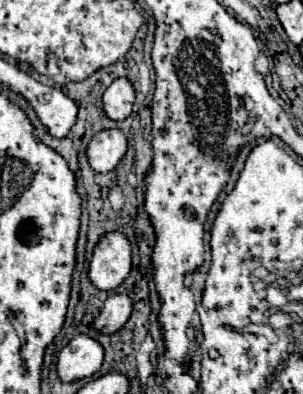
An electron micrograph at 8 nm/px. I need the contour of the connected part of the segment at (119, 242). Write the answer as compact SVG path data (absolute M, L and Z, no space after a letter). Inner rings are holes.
M106 233L94 247L88 277L104 291L114 291L132 269L132 247L124 233Z

